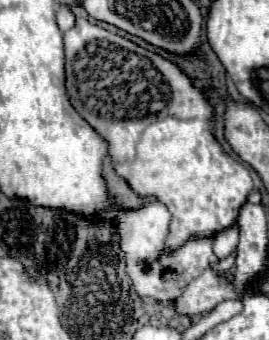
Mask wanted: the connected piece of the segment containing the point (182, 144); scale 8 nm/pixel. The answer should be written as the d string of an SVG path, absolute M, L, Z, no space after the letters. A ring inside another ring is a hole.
M76 19L76 25L64 33L66 47L66 87L74 109L108 141L108 151L114 169L140 195L154 195L172 211L168 245L174 249L196 235L214 235L238 219L238 209L246 203L252 191L248 169L224 153L212 133L214 105L208 93L194 85L178 65L162 55L142 49L140 45L110 33L86 19Z

